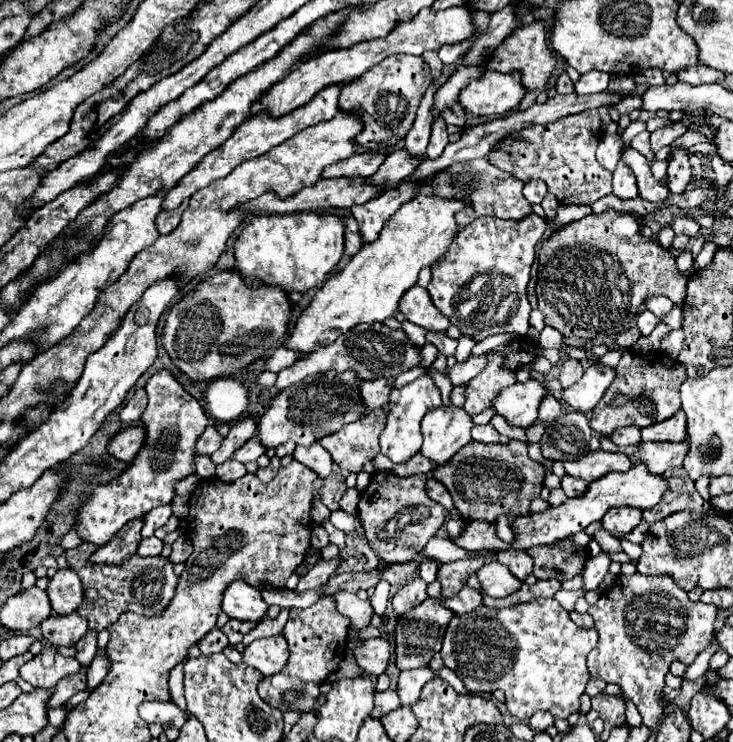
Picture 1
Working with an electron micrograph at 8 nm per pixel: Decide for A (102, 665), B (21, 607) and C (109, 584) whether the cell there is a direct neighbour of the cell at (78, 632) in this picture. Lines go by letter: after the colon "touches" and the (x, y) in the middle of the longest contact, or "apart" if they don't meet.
A: apart
B: touches (45, 619)
C: touches (83, 618)

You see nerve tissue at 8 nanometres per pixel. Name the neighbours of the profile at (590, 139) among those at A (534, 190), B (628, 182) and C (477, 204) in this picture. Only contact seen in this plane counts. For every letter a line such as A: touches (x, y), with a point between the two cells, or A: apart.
A: touches (539, 179)
B: touches (611, 182)
C: touches (505, 171)

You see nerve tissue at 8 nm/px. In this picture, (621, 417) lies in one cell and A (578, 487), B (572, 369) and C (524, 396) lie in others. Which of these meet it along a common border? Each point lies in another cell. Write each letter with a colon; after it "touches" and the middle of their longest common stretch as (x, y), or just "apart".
A: apart
B: apart
C: apart

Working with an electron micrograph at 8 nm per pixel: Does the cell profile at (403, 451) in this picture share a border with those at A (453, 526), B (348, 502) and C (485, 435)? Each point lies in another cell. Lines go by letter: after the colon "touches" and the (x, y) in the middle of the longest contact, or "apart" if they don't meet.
A: apart
B: apart
C: apart

